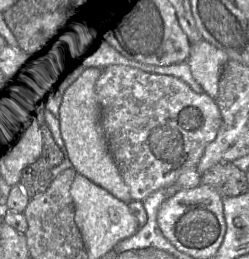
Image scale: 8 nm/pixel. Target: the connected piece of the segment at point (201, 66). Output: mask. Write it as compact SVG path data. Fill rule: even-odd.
M204 39L192 44L188 57L191 74L212 99L218 94L220 76L229 61L228 55Z

